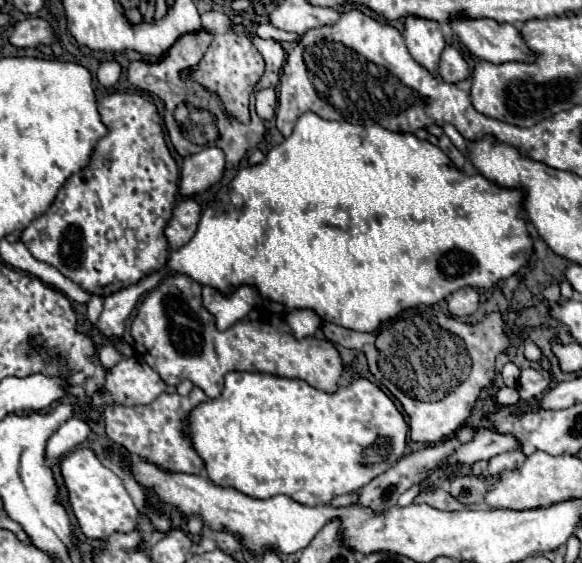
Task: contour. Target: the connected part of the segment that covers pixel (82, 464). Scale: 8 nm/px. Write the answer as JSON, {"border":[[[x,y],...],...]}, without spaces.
{"border":[[[75,448],[71,454],[67,454],[61,464],[61,474],[65,480],[65,486],[69,490],[69,504],[71,510],[79,522],[81,532],[87,538],[93,540],[107,540],[113,532],[133,532],[139,526],[141,512],[133,504],[131,496],[127,494],[121,478],[105,468],[93,450],[89,448]]]}

